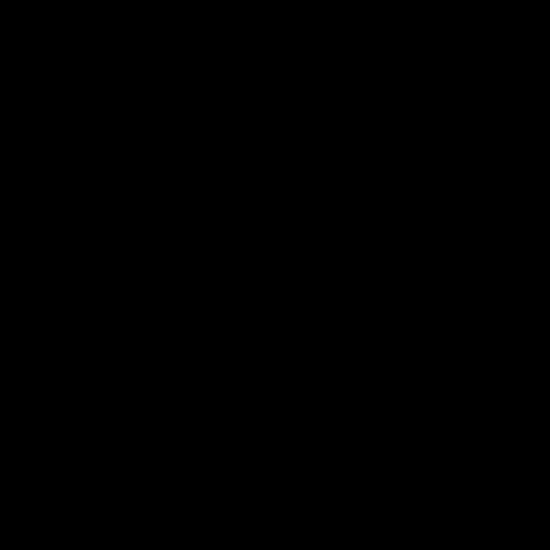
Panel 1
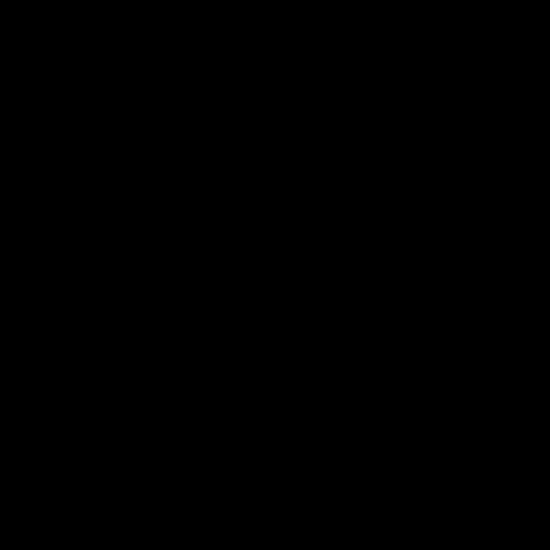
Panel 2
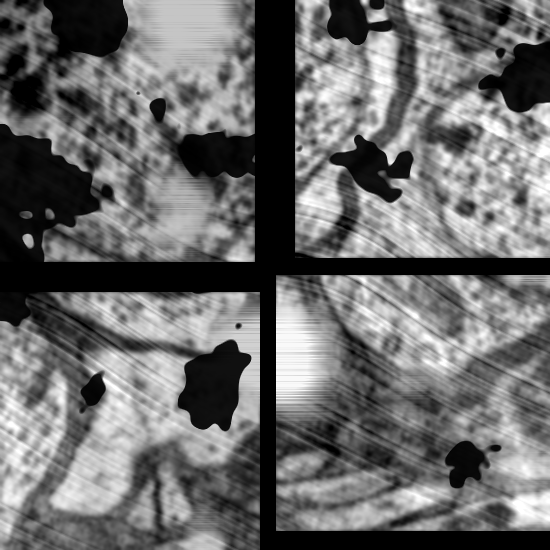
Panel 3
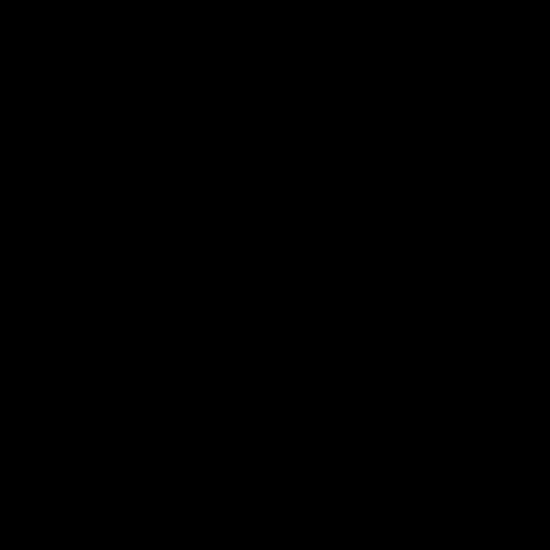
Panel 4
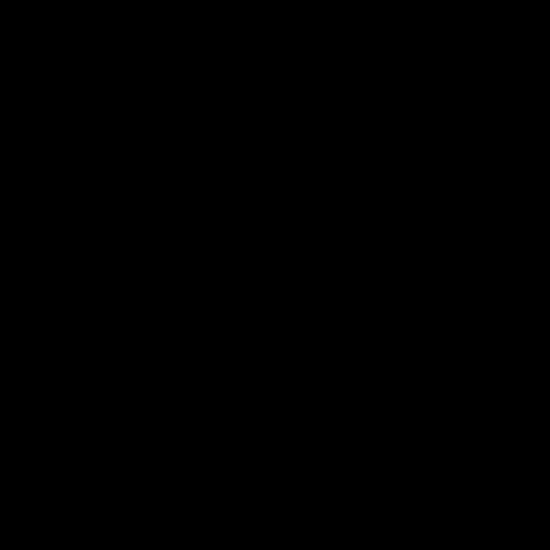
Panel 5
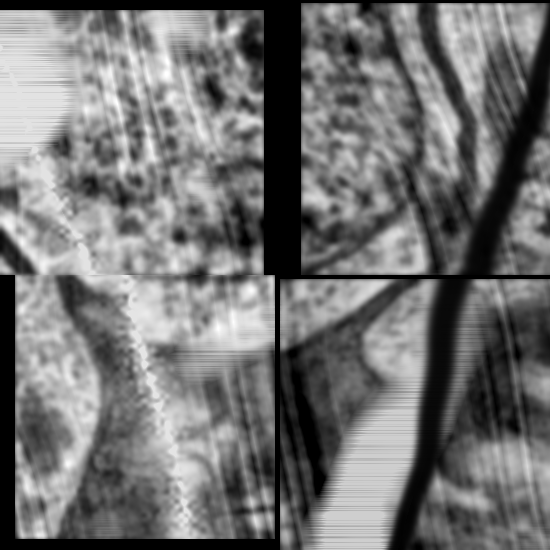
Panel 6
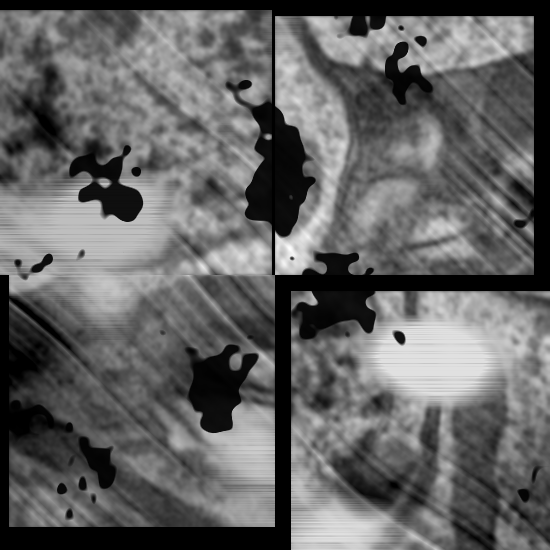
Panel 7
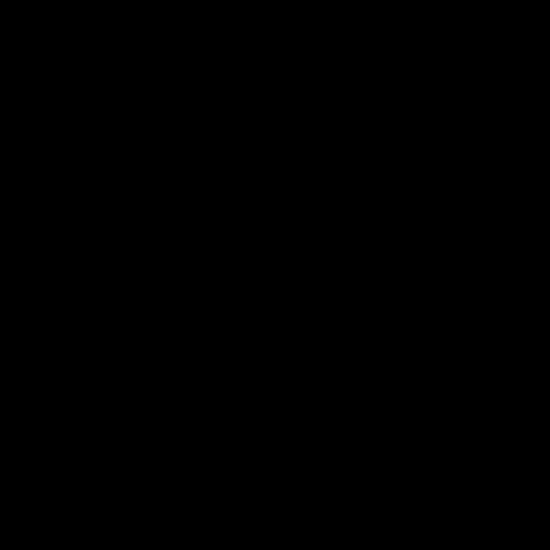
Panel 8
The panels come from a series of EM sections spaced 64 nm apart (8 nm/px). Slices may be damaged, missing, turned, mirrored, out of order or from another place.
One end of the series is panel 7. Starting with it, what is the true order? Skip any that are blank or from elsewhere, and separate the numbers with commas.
7, 6, 3

